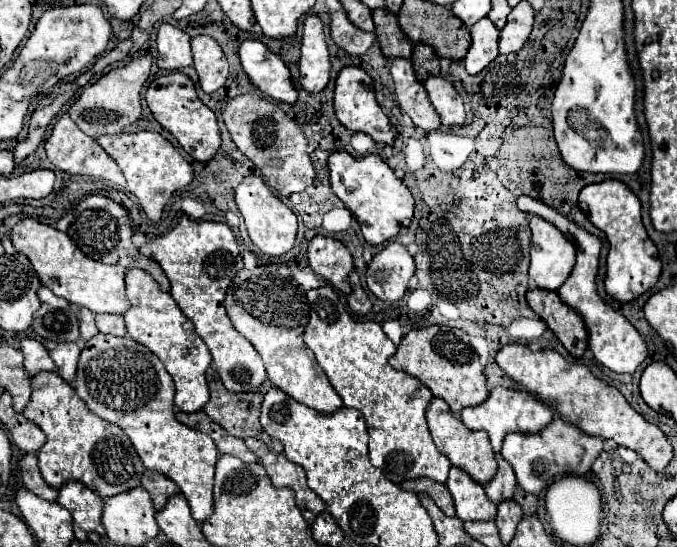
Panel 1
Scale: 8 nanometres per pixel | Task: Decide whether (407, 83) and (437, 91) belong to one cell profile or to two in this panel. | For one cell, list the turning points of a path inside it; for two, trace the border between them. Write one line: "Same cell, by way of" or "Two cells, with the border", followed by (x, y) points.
Two cells, with the border (423, 82), (430, 103), (434, 106), (434, 109), (438, 112), (438, 115), (440, 116), (441, 125)

